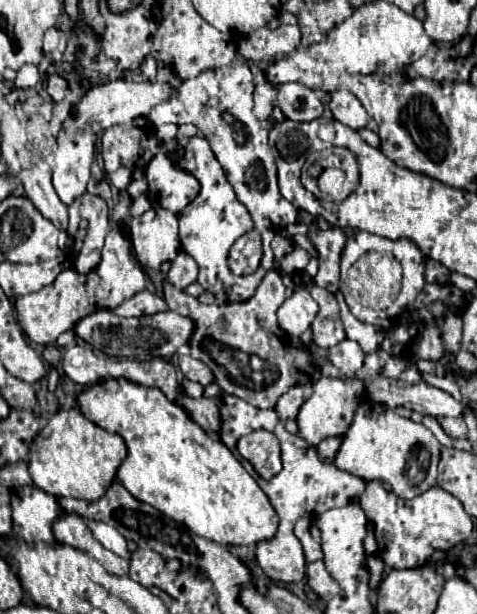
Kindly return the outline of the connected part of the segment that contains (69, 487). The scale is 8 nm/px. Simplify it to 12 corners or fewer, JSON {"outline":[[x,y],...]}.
{"outline":[[79,409],[31,441],[29,475],[53,497],[97,501],[125,441]]}

